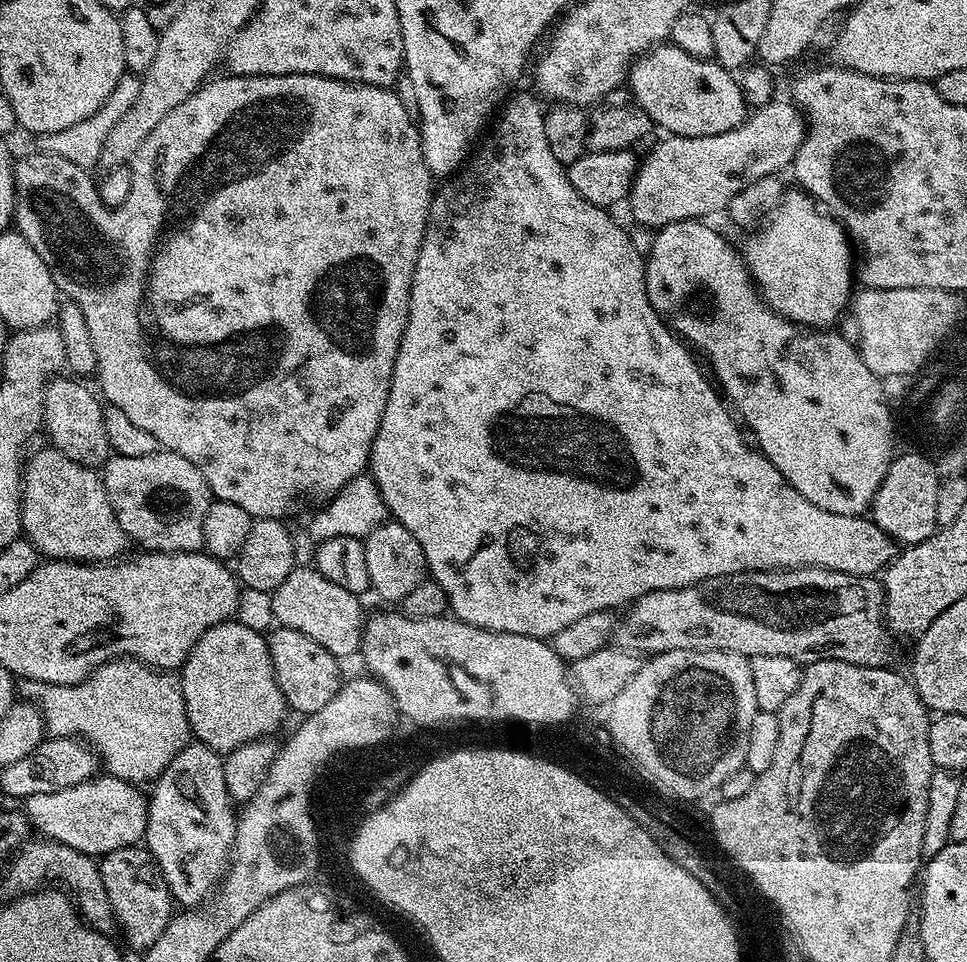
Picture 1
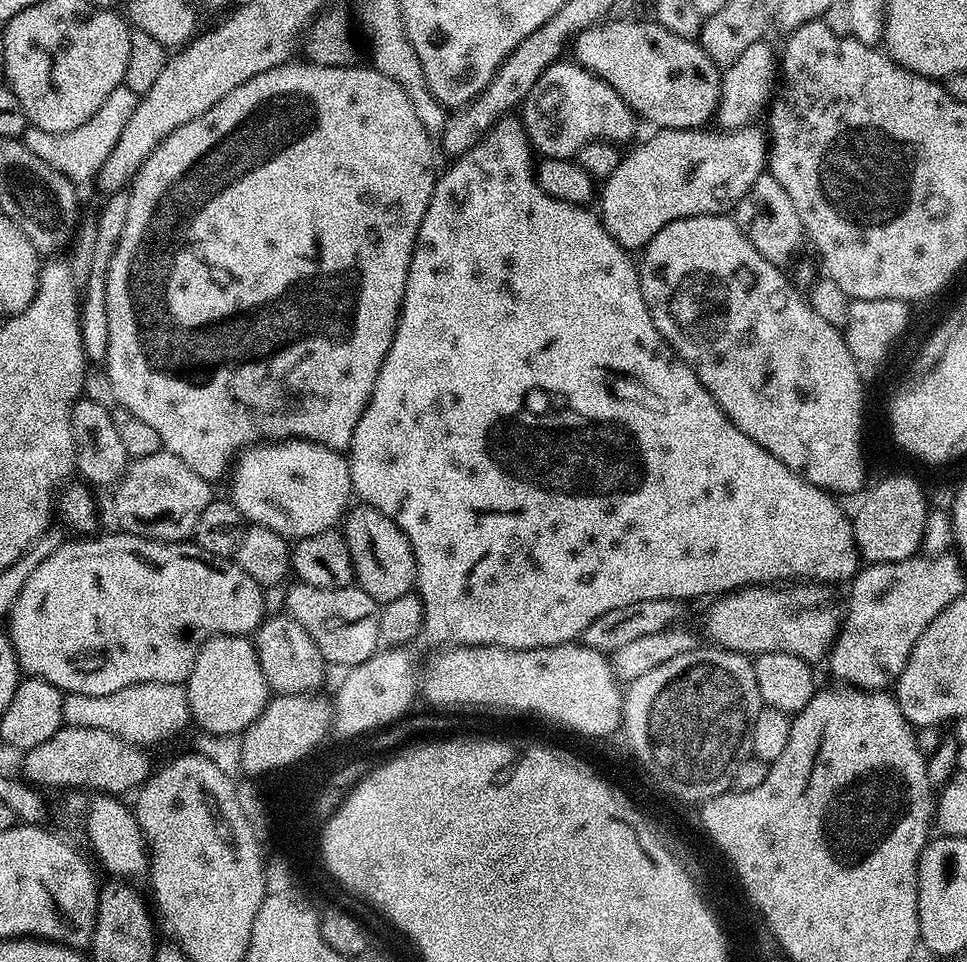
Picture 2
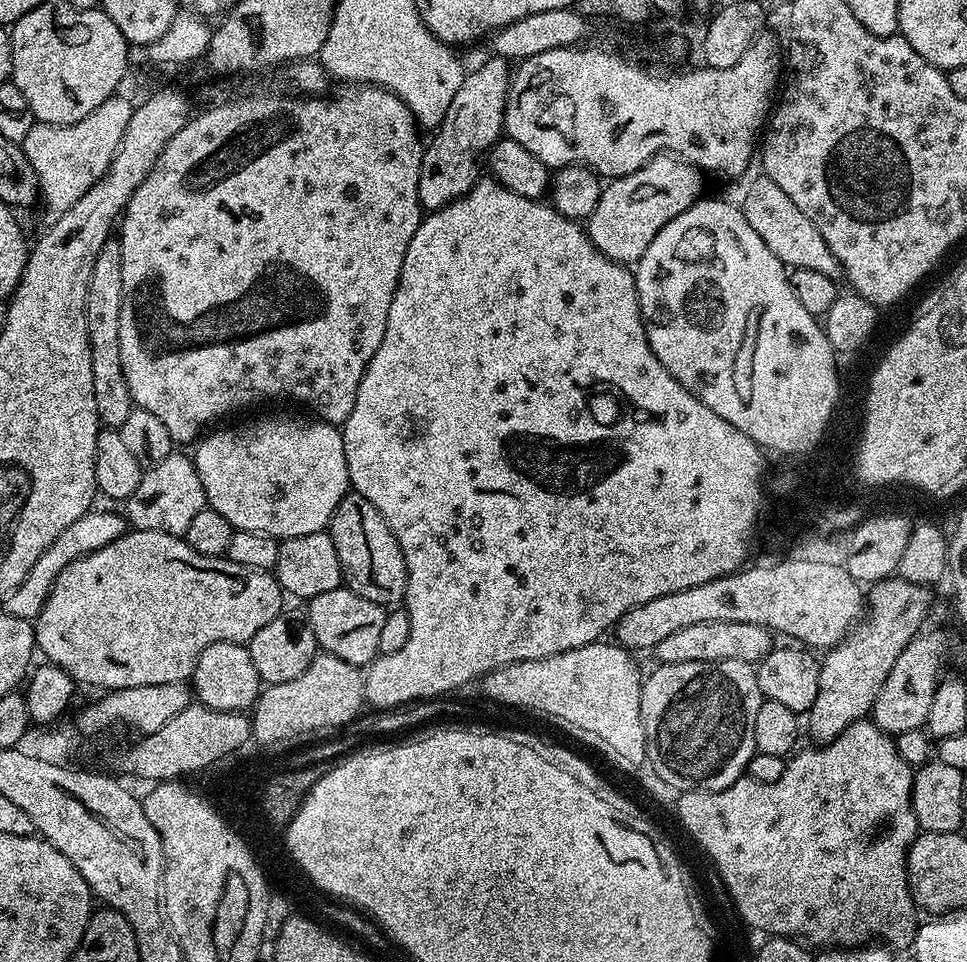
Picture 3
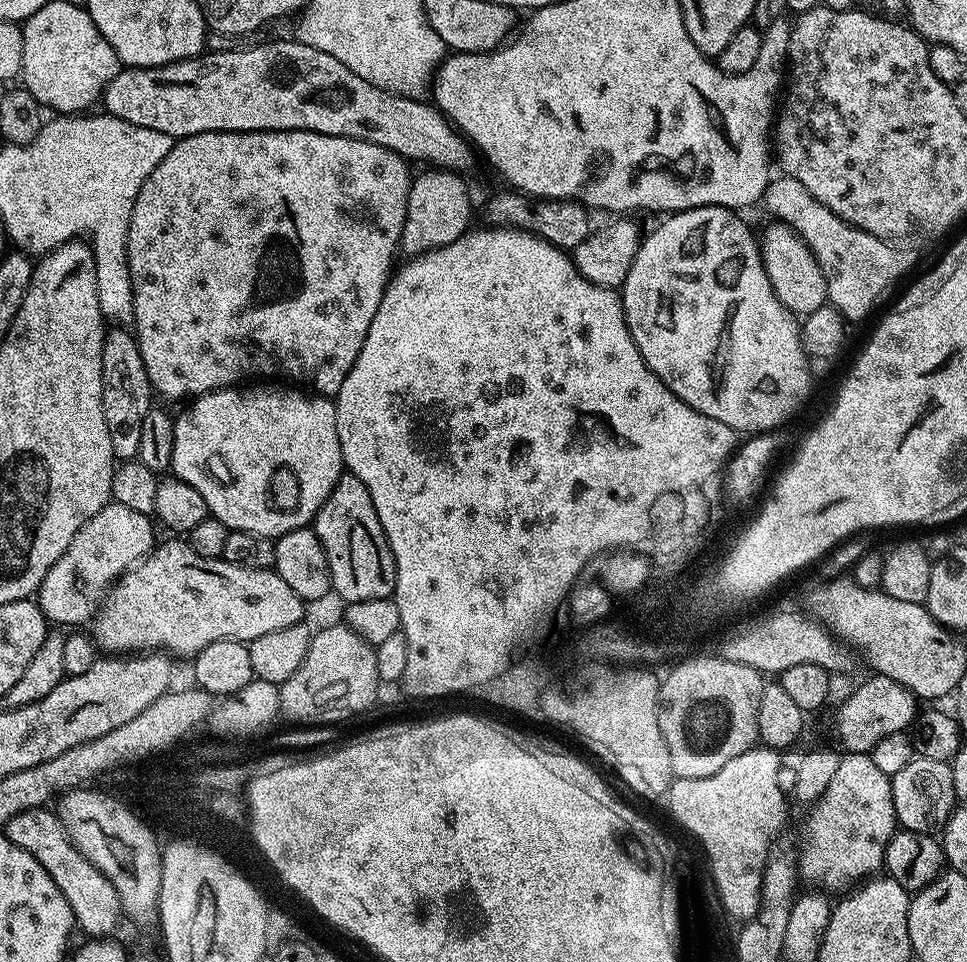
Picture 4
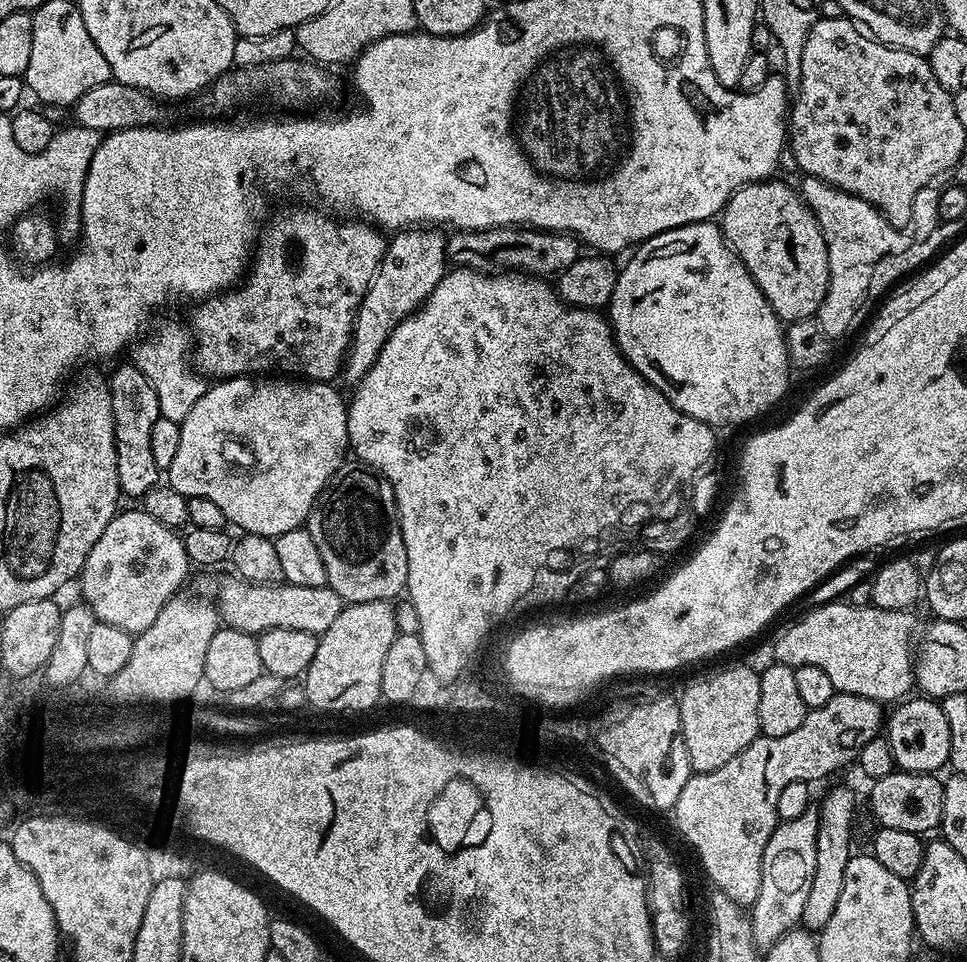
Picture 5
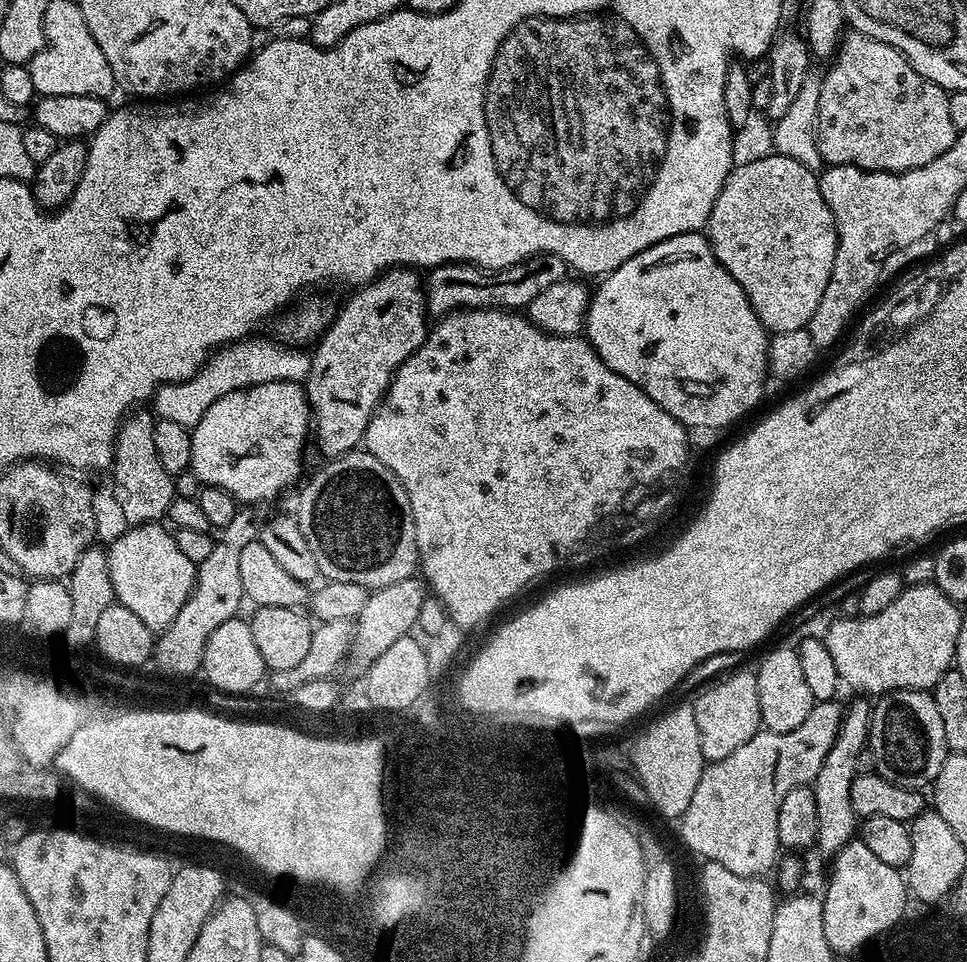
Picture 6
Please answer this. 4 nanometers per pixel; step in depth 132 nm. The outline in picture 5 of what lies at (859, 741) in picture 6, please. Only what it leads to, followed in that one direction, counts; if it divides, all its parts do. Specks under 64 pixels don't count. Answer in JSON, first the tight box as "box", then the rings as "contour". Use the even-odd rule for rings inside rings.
{"box":[800,788,856,934],"contour":[[[832,788],[825,794],[824,801],[819,801],[818,807],[818,859],[814,865],[814,882],[810,882],[810,894],[802,906],[800,918],[800,924],[812,934],[819,933],[826,922],[830,922],[830,914],[834,914],[834,906],[838,906],[838,898],[842,894],[846,862],[854,854],[853,849],[848,849],[848,842],[852,838],[852,811],[856,808],[856,796],[848,788]]]}

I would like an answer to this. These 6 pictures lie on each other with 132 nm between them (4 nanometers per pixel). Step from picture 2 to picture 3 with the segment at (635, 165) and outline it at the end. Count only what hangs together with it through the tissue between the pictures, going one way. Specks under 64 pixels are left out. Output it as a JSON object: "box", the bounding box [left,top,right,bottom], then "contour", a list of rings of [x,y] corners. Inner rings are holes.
{"box":[586,154,706,265],"contour":[[[676,154],[655,156],[638,170],[634,170],[634,174],[609,179],[598,198],[598,206],[594,206],[594,214],[586,221],[586,231],[592,239],[592,245],[616,264],[635,265],[642,258],[642,254],[646,254],[646,246],[650,246],[650,242],[658,238],[658,230],[662,230],[666,222],[678,218],[678,214],[682,214],[691,204],[701,199],[703,192],[700,191],[704,188],[704,179],[706,176],[701,169]]]}

